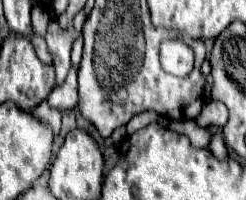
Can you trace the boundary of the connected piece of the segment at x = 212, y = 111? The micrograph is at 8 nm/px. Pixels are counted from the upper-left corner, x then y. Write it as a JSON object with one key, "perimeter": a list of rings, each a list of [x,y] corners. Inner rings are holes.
{"perimeter":[[[207,100],[199,118],[197,118],[197,124],[201,126],[223,126],[227,122],[227,106],[221,104],[219,100]]]}

